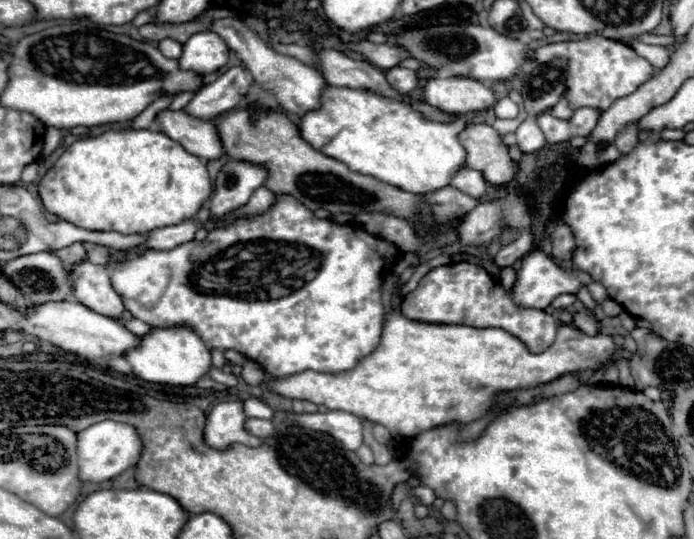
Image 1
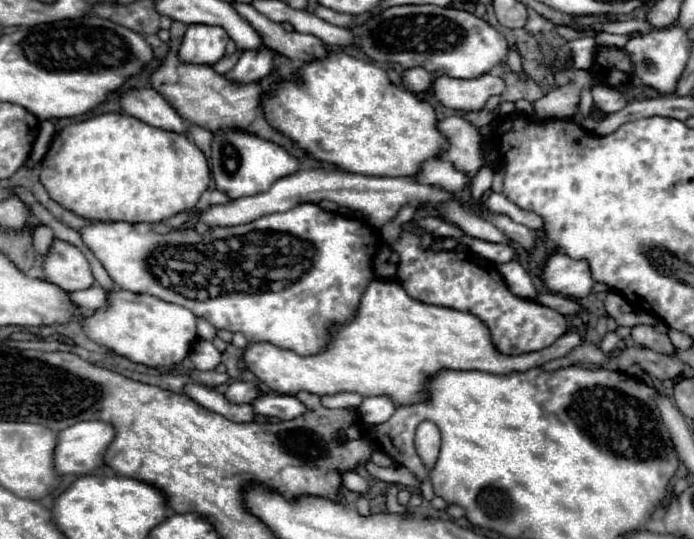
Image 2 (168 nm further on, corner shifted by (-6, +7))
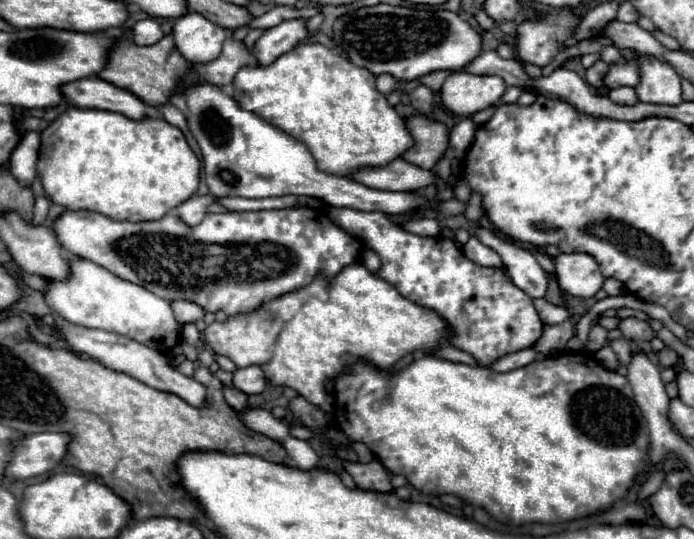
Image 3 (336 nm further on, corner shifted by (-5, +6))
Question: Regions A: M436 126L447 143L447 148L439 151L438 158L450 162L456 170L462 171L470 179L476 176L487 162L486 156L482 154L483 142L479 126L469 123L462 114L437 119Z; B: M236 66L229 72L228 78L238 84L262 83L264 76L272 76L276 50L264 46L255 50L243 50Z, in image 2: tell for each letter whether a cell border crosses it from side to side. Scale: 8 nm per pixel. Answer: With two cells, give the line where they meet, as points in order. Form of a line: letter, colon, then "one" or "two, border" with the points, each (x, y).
A: one
B: one

